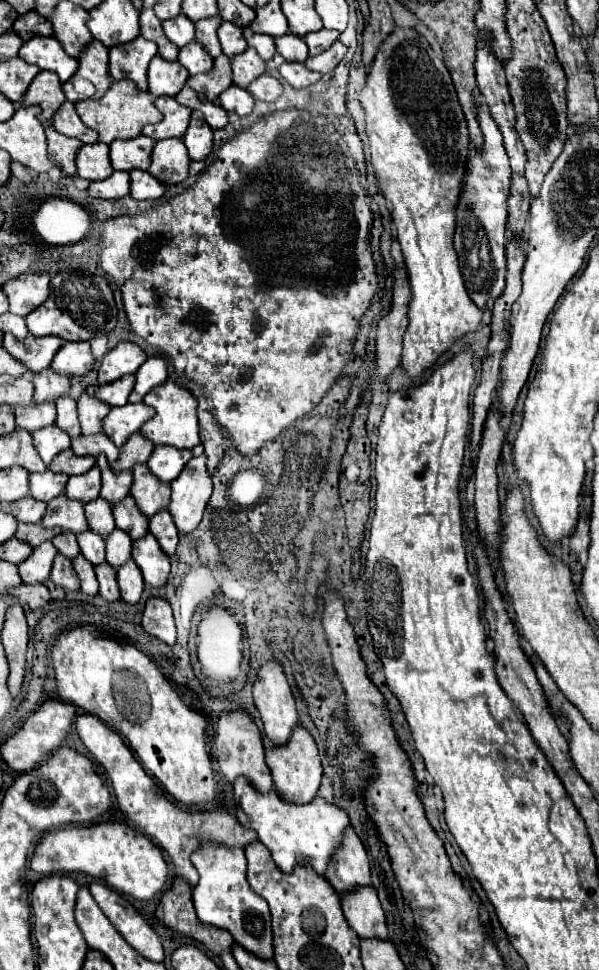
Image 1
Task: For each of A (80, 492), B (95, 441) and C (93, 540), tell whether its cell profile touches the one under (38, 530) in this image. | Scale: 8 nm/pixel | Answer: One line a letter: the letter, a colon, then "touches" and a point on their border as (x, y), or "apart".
A: apart
B: apart
C: apart

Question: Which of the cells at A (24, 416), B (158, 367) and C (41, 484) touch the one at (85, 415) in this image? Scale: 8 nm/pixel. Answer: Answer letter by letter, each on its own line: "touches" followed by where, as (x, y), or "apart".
A: apart
B: apart
C: apart

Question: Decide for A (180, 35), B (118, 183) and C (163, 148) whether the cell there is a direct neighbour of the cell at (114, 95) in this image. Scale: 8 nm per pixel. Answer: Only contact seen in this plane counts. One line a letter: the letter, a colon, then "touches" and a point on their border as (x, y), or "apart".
A: apart
B: apart
C: apart

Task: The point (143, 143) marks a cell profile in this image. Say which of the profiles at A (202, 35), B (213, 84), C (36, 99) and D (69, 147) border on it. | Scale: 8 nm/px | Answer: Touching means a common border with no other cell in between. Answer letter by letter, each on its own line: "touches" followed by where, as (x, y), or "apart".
A: apart
B: apart
C: apart
D: apart

